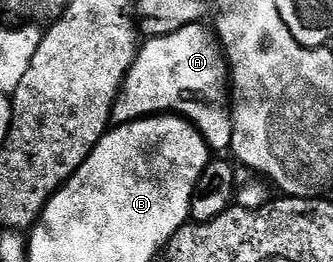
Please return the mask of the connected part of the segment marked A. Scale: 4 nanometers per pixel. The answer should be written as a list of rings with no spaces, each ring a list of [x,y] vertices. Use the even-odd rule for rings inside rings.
[[[202,24],[188,26],[171,35],[151,38],[141,43],[114,105],[115,123],[177,112],[182,116],[192,116],[194,125],[205,136],[211,151],[231,149],[234,116],[232,102],[228,97],[232,86],[230,68],[221,42],[205,28]]]

